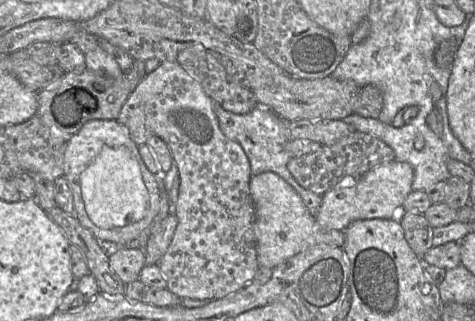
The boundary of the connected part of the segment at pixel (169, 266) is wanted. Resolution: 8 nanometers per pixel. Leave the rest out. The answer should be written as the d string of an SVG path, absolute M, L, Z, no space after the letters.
M163 62L150 73L147 73L139 82L134 91L127 98L123 104L117 121L126 126L129 130L130 137L133 142L139 146L145 144L148 138L156 135L161 138L169 147L173 159L178 166L180 177L180 188L178 194L178 201L176 206L176 217L178 224L173 236L173 239L165 253L165 255L158 262L166 282L167 289L176 294L179 298L192 298L197 300L217 300L223 298L239 289L247 286L252 281L259 269L257 260L257 244L254 230L255 225L255 207L250 193L251 168L249 160L242 149L242 147L230 139L228 139L221 131L212 108L213 99L211 99L203 90L201 84L192 78L178 62Z

